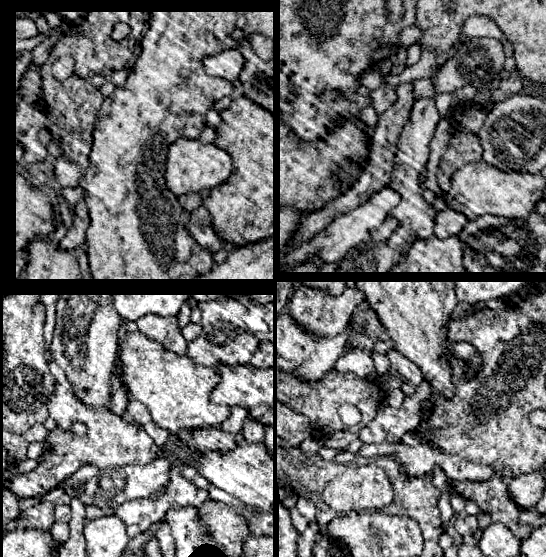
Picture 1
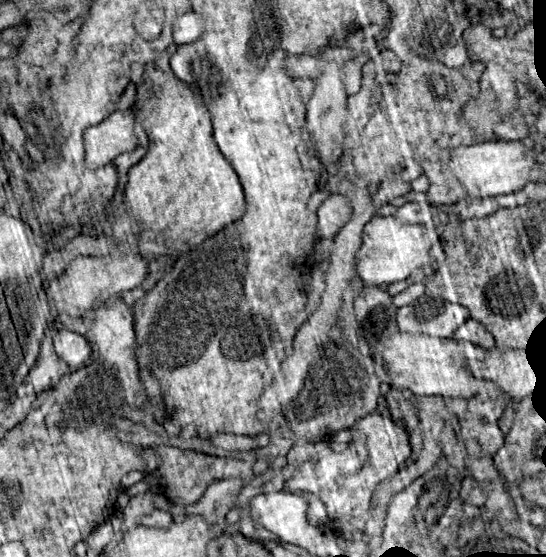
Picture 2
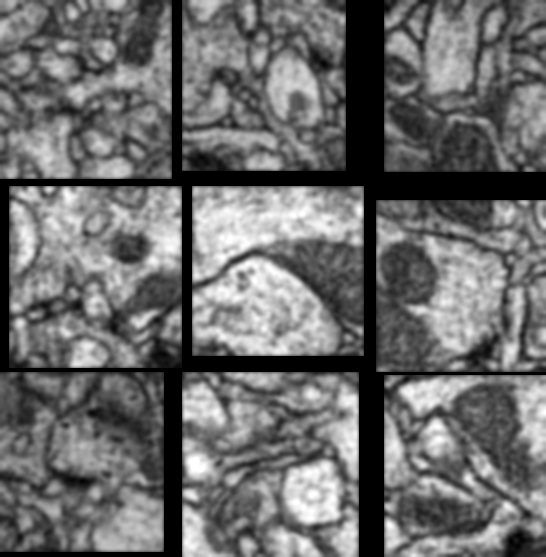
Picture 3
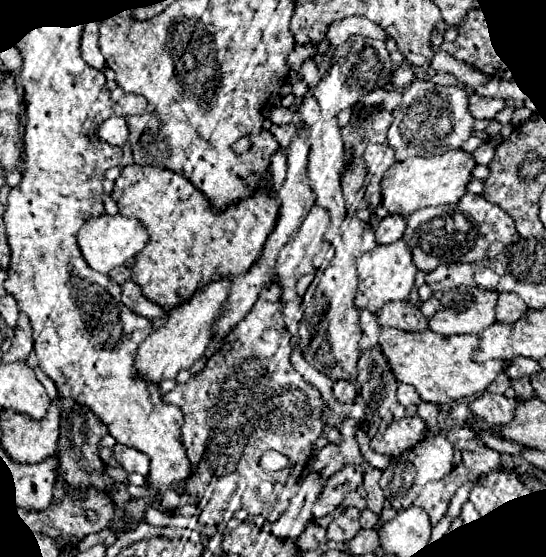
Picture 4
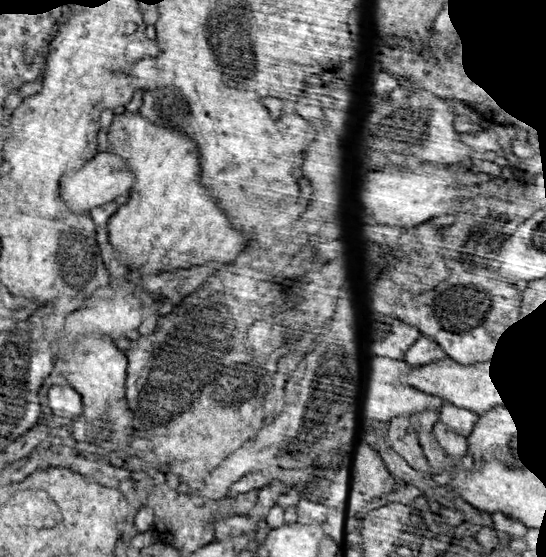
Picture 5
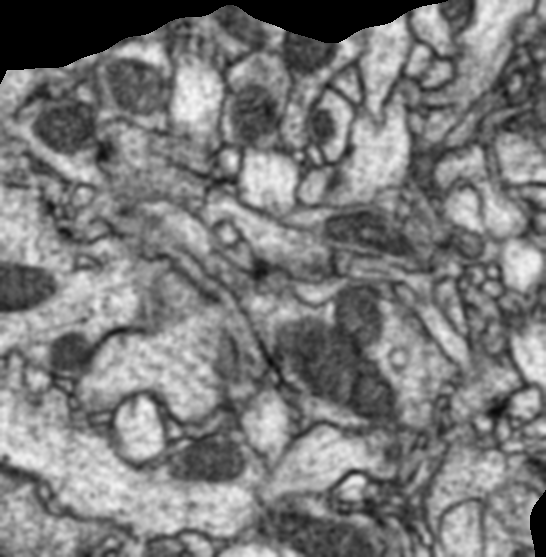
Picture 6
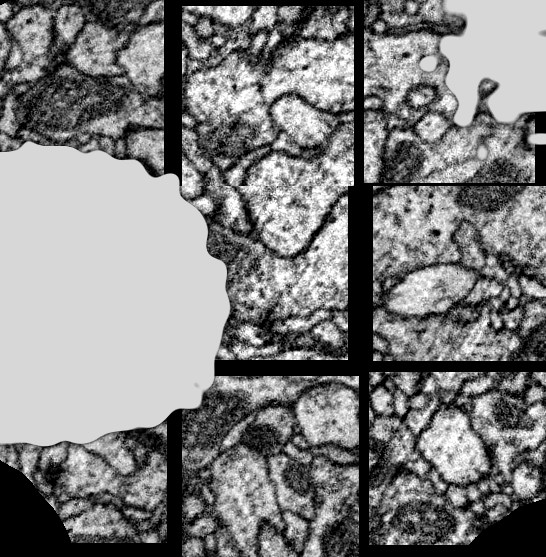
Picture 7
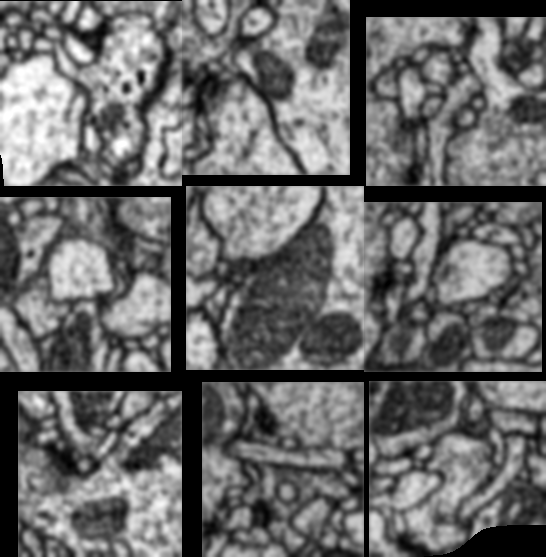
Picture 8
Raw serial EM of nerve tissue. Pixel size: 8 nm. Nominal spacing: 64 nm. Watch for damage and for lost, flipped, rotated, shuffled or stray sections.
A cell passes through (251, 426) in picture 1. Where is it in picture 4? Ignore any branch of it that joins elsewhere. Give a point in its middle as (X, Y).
(524, 387)

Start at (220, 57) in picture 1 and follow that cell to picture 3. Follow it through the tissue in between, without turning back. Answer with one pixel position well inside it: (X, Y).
(95, 302)

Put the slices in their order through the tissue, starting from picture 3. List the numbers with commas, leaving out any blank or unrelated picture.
3, 8, 2, 7, 5, 6, 4, 1

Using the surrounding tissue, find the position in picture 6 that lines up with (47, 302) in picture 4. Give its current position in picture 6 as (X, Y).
(171, 509)

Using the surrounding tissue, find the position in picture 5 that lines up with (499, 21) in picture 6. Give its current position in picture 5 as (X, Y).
(514, 494)

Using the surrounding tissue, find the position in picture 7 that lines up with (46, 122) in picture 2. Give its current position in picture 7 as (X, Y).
(285, 55)

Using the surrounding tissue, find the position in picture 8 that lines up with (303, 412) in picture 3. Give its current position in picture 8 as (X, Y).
(162, 263)

